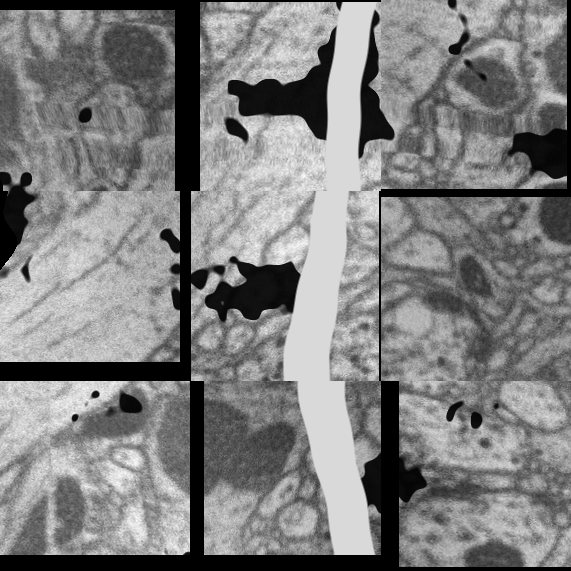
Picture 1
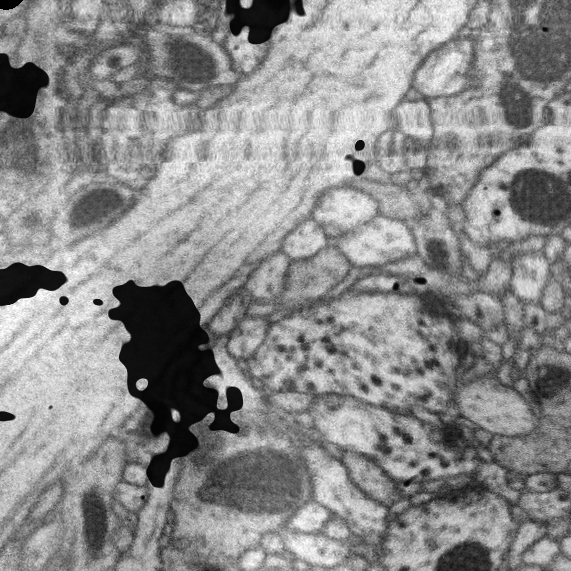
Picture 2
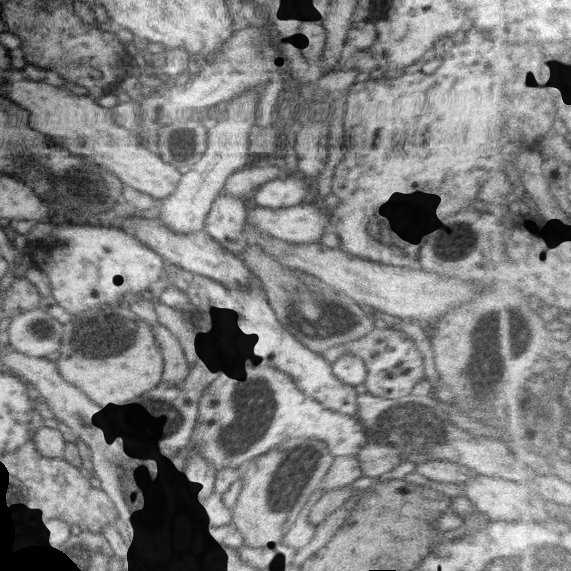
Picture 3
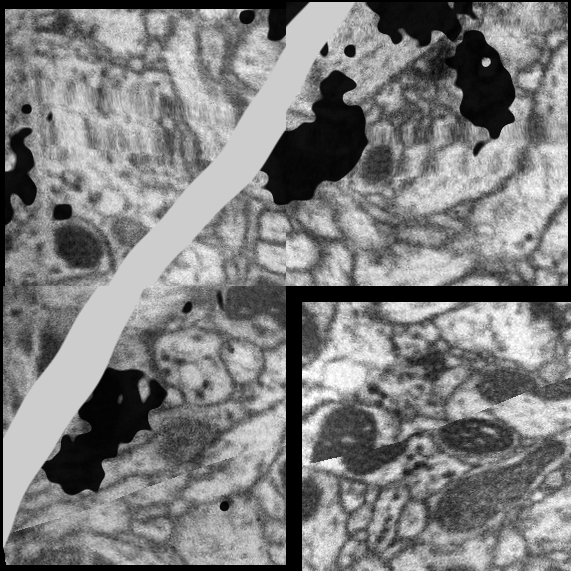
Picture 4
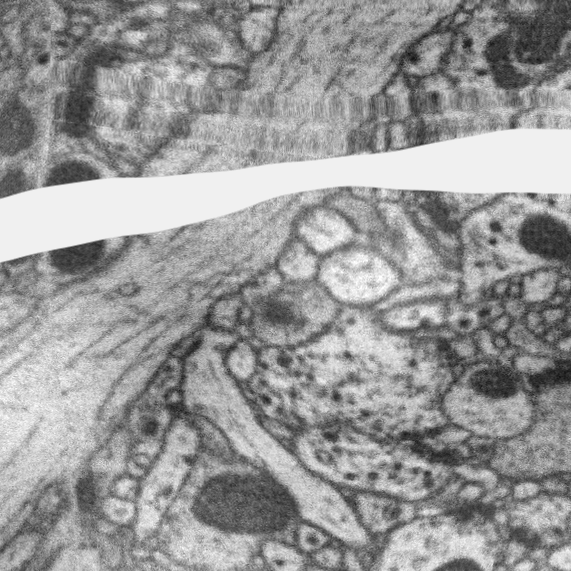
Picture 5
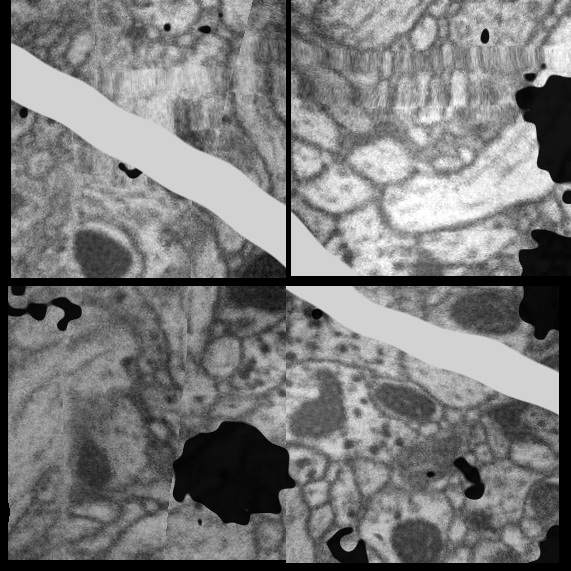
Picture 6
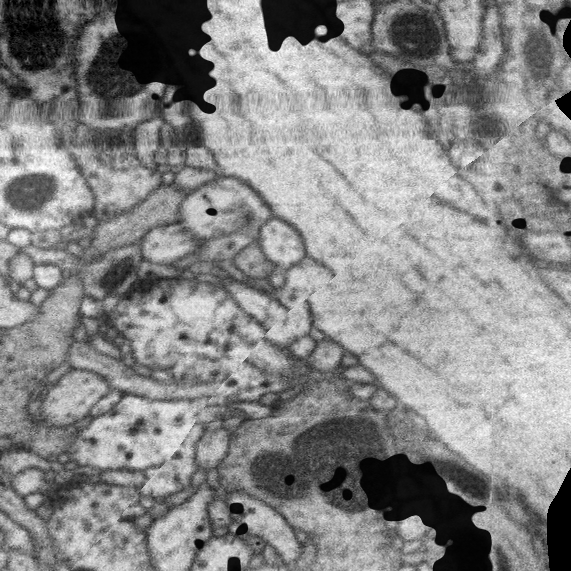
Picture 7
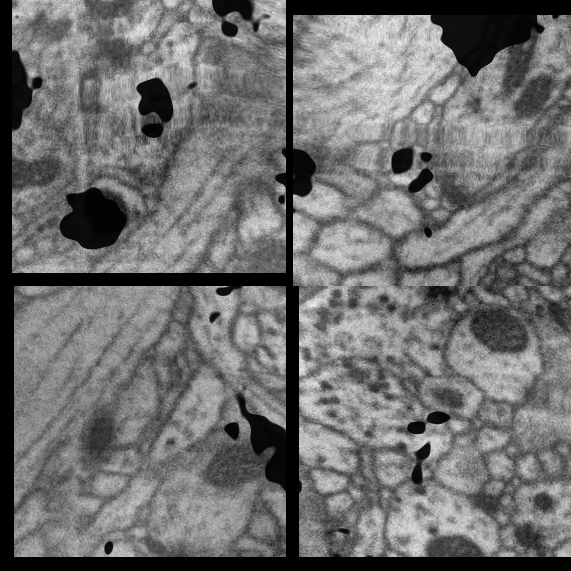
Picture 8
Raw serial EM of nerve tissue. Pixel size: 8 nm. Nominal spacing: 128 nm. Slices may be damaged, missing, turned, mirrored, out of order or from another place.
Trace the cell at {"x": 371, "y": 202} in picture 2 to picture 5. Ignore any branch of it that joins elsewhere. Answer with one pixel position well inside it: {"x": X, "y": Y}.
{"x": 323, "y": 229}

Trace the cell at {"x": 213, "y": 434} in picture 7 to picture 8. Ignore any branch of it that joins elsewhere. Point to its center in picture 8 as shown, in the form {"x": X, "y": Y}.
{"x": 392, "y": 468}

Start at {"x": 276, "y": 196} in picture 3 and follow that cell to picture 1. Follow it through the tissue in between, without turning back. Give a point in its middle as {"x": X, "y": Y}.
{"x": 288, "y": 252}

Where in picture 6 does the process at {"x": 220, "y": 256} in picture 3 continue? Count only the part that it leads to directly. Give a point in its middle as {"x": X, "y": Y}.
{"x": 528, "y": 160}

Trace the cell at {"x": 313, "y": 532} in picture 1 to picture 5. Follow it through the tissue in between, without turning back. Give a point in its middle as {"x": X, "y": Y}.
{"x": 285, "y": 561}

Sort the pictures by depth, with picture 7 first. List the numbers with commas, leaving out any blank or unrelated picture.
7, 1, 2, 5, 8, 6, 4, 3

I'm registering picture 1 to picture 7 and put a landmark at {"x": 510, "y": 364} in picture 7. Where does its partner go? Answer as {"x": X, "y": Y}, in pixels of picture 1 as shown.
{"x": 31, "y": 330}

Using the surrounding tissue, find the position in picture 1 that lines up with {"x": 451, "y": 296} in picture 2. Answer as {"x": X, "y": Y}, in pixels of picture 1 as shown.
{"x": 475, "y": 299}

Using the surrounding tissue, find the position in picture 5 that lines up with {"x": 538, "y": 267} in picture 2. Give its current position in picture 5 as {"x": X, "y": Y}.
{"x": 545, "y": 293}

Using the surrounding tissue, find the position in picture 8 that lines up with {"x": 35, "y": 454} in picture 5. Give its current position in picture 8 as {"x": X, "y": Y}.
{"x": 44, "y": 423}

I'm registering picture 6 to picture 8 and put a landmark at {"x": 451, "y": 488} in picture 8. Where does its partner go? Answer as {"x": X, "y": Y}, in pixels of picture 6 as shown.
{"x": 419, "y": 477}

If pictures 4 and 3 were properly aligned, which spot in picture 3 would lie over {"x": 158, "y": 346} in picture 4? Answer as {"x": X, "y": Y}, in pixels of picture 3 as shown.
{"x": 426, "y": 343}

